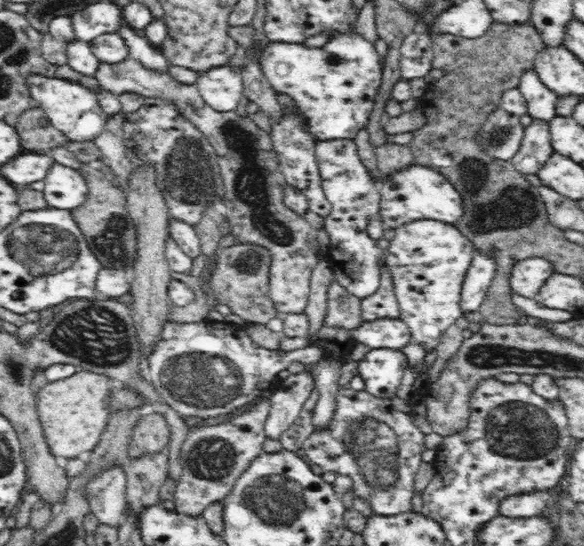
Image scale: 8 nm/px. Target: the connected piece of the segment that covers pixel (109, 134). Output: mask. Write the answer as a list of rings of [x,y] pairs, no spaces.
[[[121,111],[119,114],[110,116],[105,129],[93,142],[100,149],[102,155],[98,164],[104,165],[111,170],[111,178],[122,180],[122,182],[115,185],[126,191],[134,167],[125,155],[125,145],[123,145],[124,115]]]

